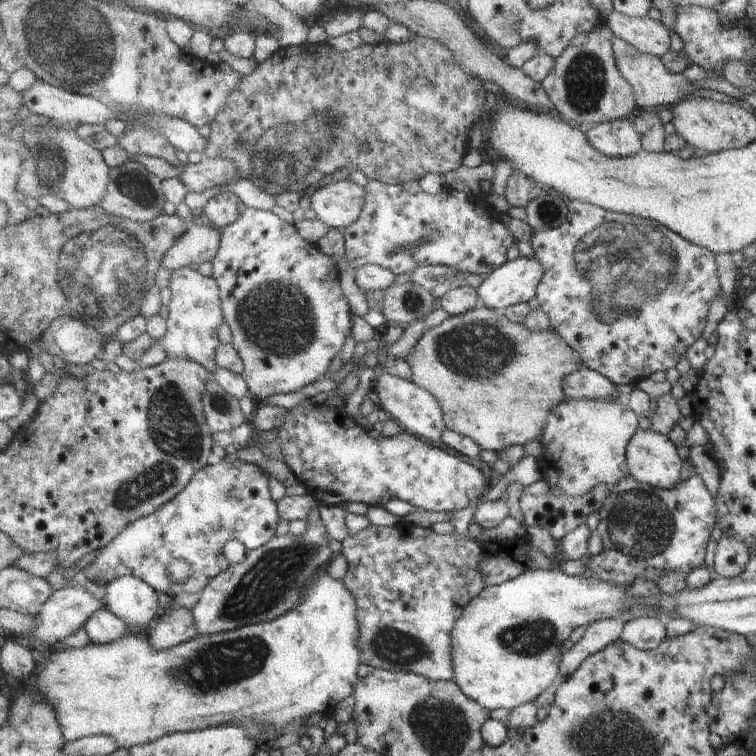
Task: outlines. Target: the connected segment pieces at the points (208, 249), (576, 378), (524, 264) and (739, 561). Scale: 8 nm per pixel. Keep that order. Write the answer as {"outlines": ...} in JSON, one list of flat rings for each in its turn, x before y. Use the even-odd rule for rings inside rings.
{"outlines":[[[191,222,177,244,165,256,162,266,169,272,191,266,213,262,220,248,220,230,215,226]],[[582,365,573,374,565,377,564,391,567,398,613,402,622,396,615,385,599,372]],[[535,256,507,261,487,275,478,288,479,298,485,307,503,312,510,306,533,300,544,276,545,267]],[[733,536,719,538,714,551,713,570,719,577,733,578,745,570,749,555,743,542]]]}

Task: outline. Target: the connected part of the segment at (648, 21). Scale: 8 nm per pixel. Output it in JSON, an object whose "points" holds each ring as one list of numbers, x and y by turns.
{"points":[[615,11,605,22,615,36,632,44,642,53,661,58,669,51,669,31,650,16,630,17]]}

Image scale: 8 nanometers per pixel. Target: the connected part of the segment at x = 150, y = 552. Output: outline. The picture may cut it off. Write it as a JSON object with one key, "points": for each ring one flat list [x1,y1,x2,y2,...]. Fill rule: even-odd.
{"points":[[222,460,216,465,207,465,189,486,179,493,173,501,157,509,153,514,133,521,111,544,99,550,97,557,86,568,86,576,96,584,107,585,125,575,133,575,149,583,161,595,179,596,179,594,197,593,209,585,209,582,221,572,230,568,231,562,223,554,223,545,228,540,236,539,248,551,260,549,277,532,280,512,269,492,269,475,257,463,244,460],[173,559,184,559,191,566,191,576,181,583,174,583,167,578,167,564]]}

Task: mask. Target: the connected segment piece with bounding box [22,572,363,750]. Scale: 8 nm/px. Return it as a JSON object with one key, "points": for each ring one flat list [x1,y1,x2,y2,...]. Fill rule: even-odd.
{"points":[[322,572,313,581,313,586,309,586,304,594,304,601,301,606,297,606,295,610,291,610,289,614,283,614,281,618,275,618,269,622,260,622,259,624,252,624,242,626,241,628,224,632,221,634,205,634,183,642,169,648,167,650,157,650,151,643,148,637,134,634,131,632,122,639,109,644,97,644,89,641,83,647,67,647,61,645,52,649,43,649,45,654,44,659,38,662,35,666,35,672,29,680,23,681,23,686,27,690,39,692,41,696,45,696,57,710,57,720,61,725,61,730,64,731,66,742,75,742,83,737,91,735,111,736,115,738,115,742,121,748,131,750,133,746,141,746,147,742,157,742,159,738,167,736,167,734,179,734,186,732,195,732,195,730,207,730,207,728,217,728,218,726,241,726,245,728,245,732,259,741,259,736,263,730,267,730,267,726,273,726,279,737,285,734,295,732,300,738,307,737,307,730,309,726,304,724,304,720,311,714,319,712,319,714,327,715,331,710,335,710,335,706,339,702,343,702,345,698,354,696,357,684,359,684,359,668,361,668,361,649,360,649,361,631,360,625,357,622,357,601,355,596,349,592,348,587,345,586,343,579,337,580,331,574]]}

